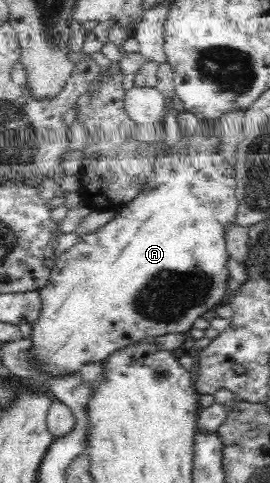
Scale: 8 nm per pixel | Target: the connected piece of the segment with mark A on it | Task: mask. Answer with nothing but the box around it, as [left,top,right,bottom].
[30,111,238,376]

